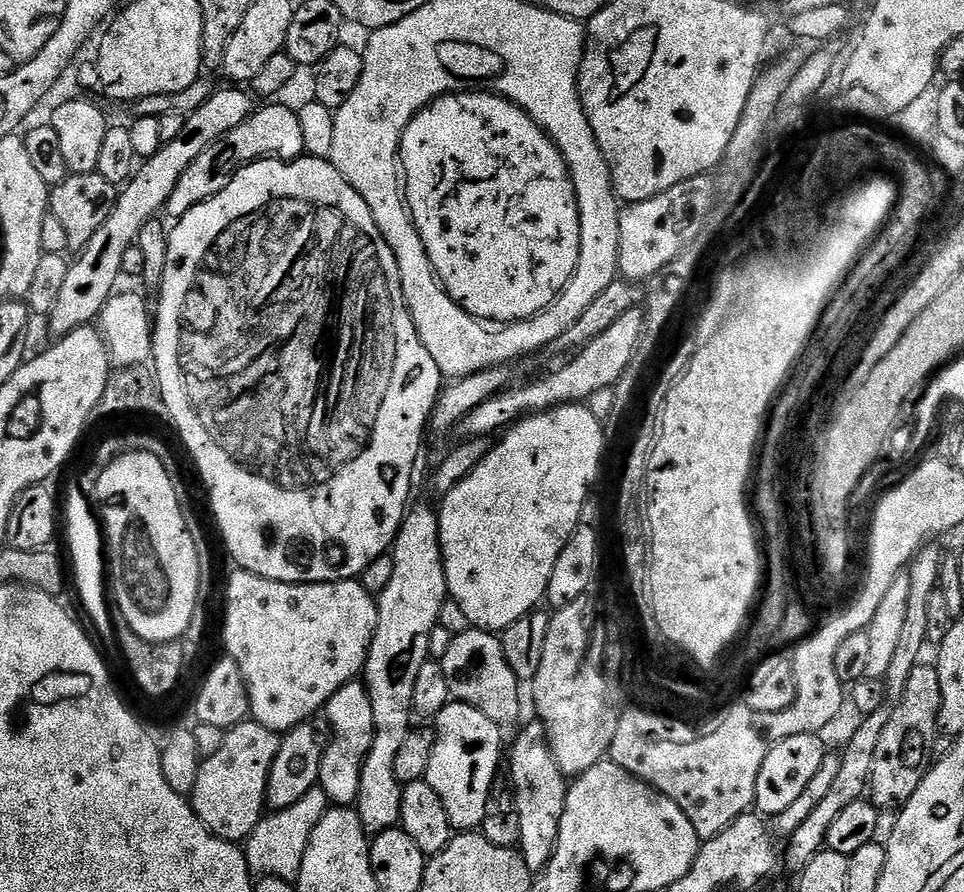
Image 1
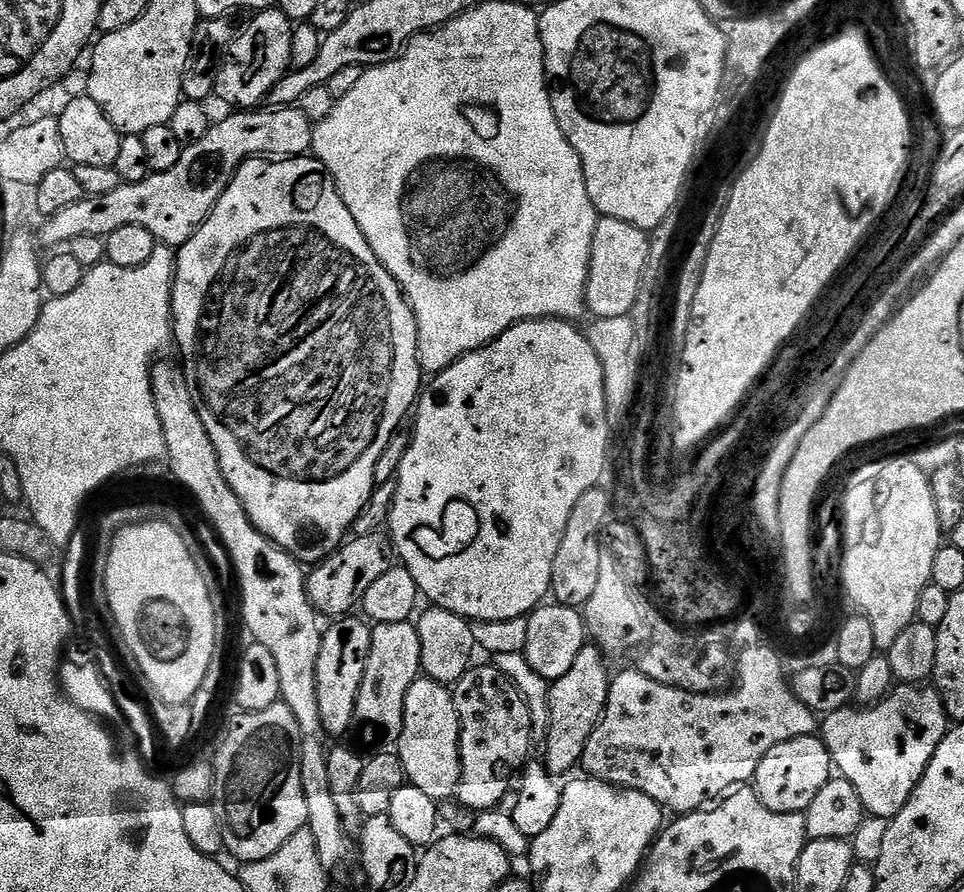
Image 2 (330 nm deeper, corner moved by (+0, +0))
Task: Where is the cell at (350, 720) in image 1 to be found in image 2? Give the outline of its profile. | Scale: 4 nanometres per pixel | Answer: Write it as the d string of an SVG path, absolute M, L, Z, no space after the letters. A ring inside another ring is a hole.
M386 622L373 627L370 638L370 658L366 658L366 674L362 674L362 686L358 690L356 720L365 720L368 724L380 728L380 736L385 745L399 745L406 694L410 686L421 675L422 642L412 622Z

